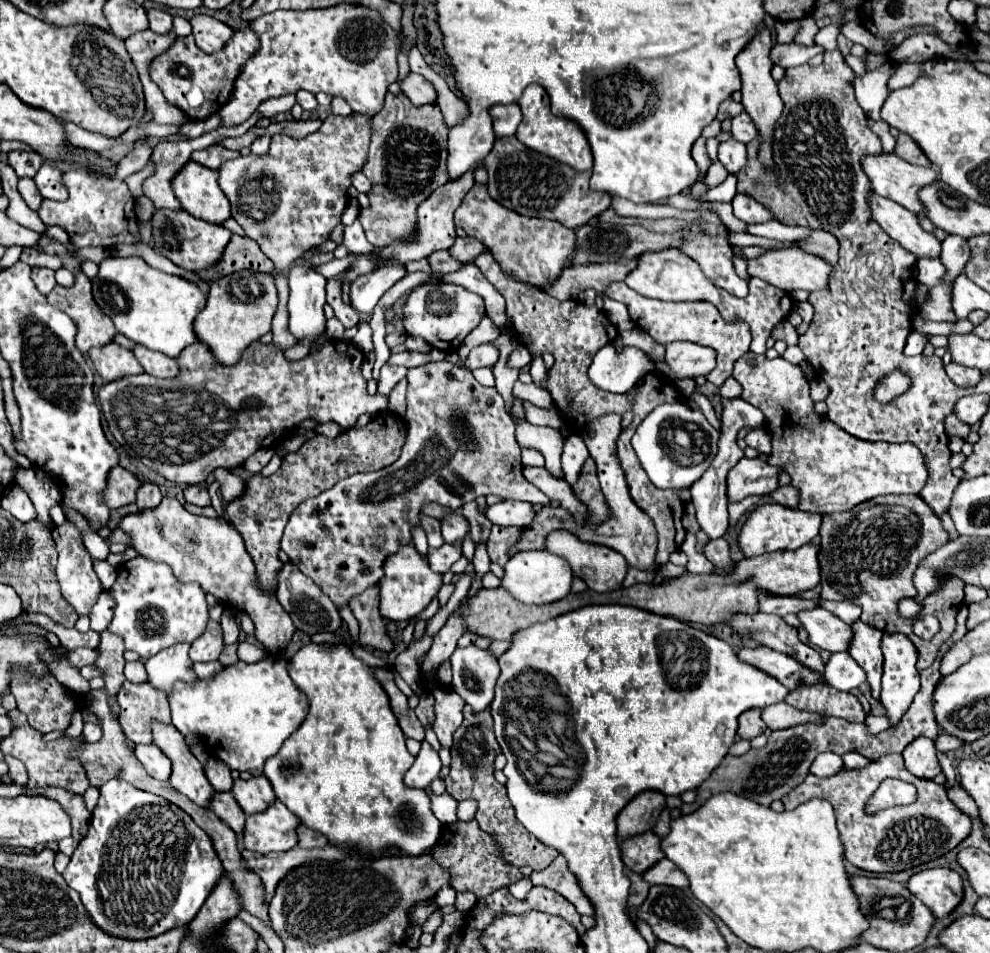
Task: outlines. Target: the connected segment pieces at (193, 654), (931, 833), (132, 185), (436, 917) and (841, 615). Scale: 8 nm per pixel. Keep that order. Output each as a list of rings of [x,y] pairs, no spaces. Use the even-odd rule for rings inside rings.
[[[210,621],[204,635],[200,635],[192,647],[190,647],[190,659],[192,661],[216,661],[222,651],[222,629],[220,623]]]
[[[884,755],[864,769],[842,767],[838,773],[830,777],[816,777],[808,773],[804,783],[792,789],[782,801],[786,809],[794,809],[800,803],[806,803],[806,799],[814,799],[814,797],[832,803],[838,819],[840,841],[844,845],[844,857],[852,865],[874,873],[902,871],[938,859],[950,849],[954,849],[970,833],[972,827],[970,817],[950,801],[946,787],[930,779],[920,779],[912,775],[904,767],[902,755]],[[886,777],[896,777],[914,783],[918,789],[918,799],[910,805],[896,805],[876,813],[866,813],[868,799],[874,795],[874,791],[880,787],[880,783]]]
[[[148,163],[142,171],[138,171],[138,173],[134,173],[134,175],[130,175],[130,177],[126,177],[126,179],[124,179],[134,199],[142,197],[142,181],[146,179],[146,175],[152,175],[152,163]]]
[[[436,909],[428,919],[426,919],[426,923],[422,925],[422,931],[426,931],[426,933],[436,933],[438,931],[438,927],[442,925],[442,911],[440,909]]]
[[[818,599],[818,605],[832,611],[838,619],[842,619],[844,623],[854,623],[860,617],[860,607],[856,607],[854,603],[848,601],[826,601],[826,599]]]

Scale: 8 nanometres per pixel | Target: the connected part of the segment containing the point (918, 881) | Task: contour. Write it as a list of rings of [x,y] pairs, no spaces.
[[[936,867],[914,873],[908,879],[906,889],[940,919],[962,901],[962,877],[952,869]]]

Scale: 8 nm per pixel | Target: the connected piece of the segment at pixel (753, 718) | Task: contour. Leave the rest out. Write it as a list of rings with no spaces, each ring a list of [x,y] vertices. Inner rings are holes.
[[[748,709],[748,711],[744,711],[740,715],[740,719],[738,719],[738,723],[740,723],[738,725],[738,735],[742,739],[754,739],[756,735],[764,733],[766,723],[762,721],[760,713],[762,713],[762,709]]]

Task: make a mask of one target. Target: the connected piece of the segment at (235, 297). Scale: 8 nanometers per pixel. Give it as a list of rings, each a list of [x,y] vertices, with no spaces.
[[[238,271],[210,283],[210,293],[204,311],[194,321],[196,337],[208,345],[220,365],[232,365],[240,359],[244,347],[258,341],[270,331],[272,317],[276,313],[278,295],[274,287],[274,277],[254,271]]]

